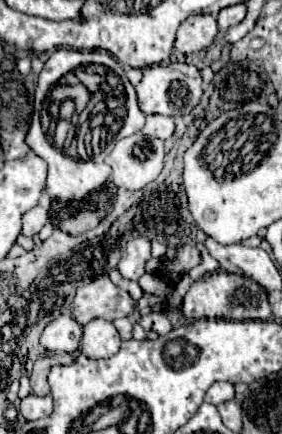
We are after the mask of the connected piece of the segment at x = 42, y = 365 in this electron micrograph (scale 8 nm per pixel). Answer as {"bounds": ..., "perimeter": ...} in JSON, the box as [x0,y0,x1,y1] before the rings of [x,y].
{"bounds":[31,354,73,396],"perimeter":[[[55,354],[55,356],[43,356],[35,362],[33,372],[31,372],[31,388],[37,396],[47,396],[49,394],[49,384],[47,384],[47,374],[53,366],[57,364],[71,364],[73,358],[69,354]]]}

